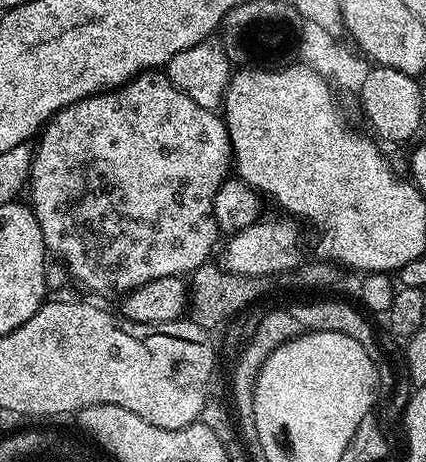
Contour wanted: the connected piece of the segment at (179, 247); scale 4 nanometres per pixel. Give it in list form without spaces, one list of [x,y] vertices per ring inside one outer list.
[[[152,70],[139,73],[134,80],[128,80],[118,88],[96,92],[94,96],[87,96],[84,100],[62,108],[47,121],[38,140],[39,148],[37,144],[29,177],[29,207],[41,226],[48,253],[55,255],[56,252],[60,256],[56,257],[61,261],[68,277],[72,281],[76,280],[85,291],[96,292],[99,296],[118,297],[120,294],[132,292],[150,280],[166,276],[186,277],[208,263],[210,256],[207,255],[214,250],[215,239],[220,239],[221,236],[213,214],[213,202],[217,198],[217,190],[228,179],[233,168],[231,139],[226,123],[218,111],[197,106],[197,102],[177,90],[177,86],[173,86],[173,82],[162,71]]]

